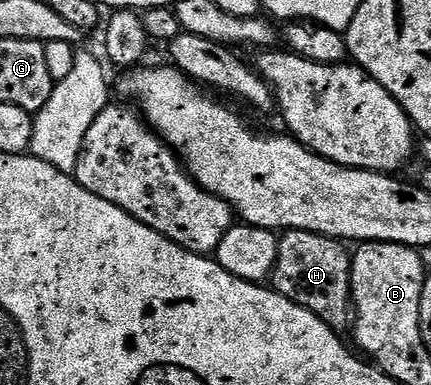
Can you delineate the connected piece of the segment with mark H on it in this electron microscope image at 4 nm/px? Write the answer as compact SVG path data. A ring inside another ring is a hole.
M288 230L279 237L276 268L270 277L275 291L281 292L290 302L318 314L326 326L341 334L354 320L352 306L352 257L341 241L331 236L319 236L316 232Z

